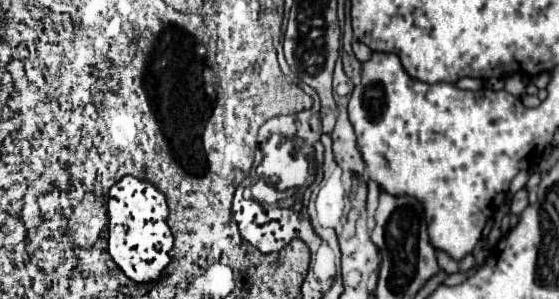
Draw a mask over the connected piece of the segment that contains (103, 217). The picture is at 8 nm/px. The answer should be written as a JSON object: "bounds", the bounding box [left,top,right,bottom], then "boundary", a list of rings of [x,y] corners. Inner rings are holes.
{"bounds":[68,193,108,249],"boundary":[[[84,193],[80,195],[78,201],[72,201],[68,197],[68,217],[71,214],[72,217],[68,221],[70,243],[76,245],[78,249],[92,249],[100,237],[100,231],[108,223],[108,213],[104,203],[94,193]],[[76,204],[78,207],[74,209]]]}

